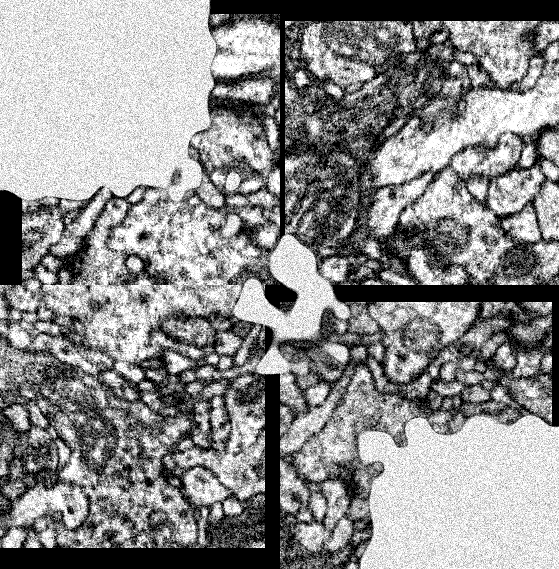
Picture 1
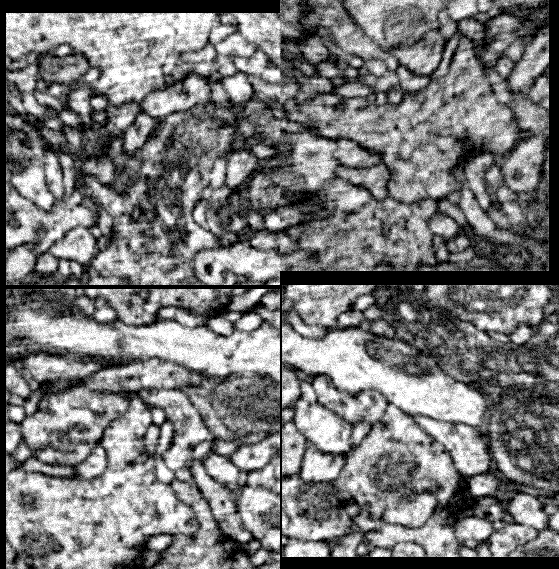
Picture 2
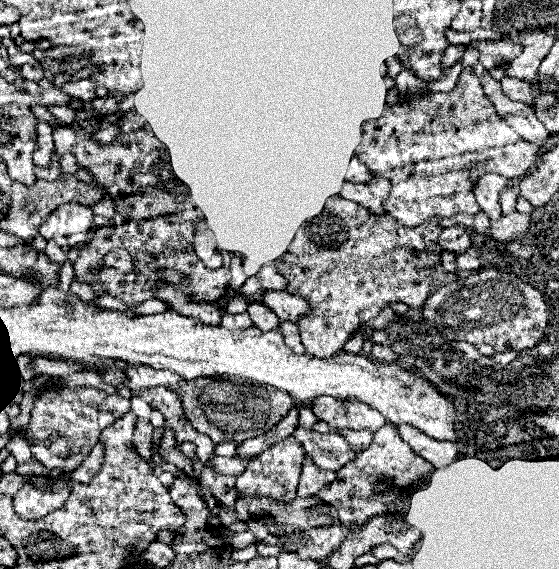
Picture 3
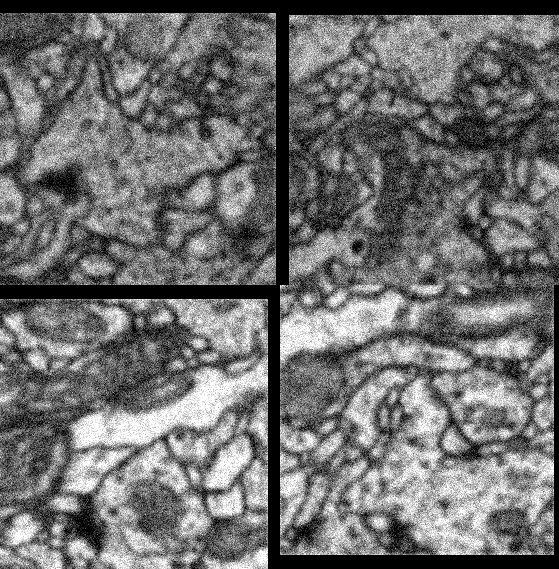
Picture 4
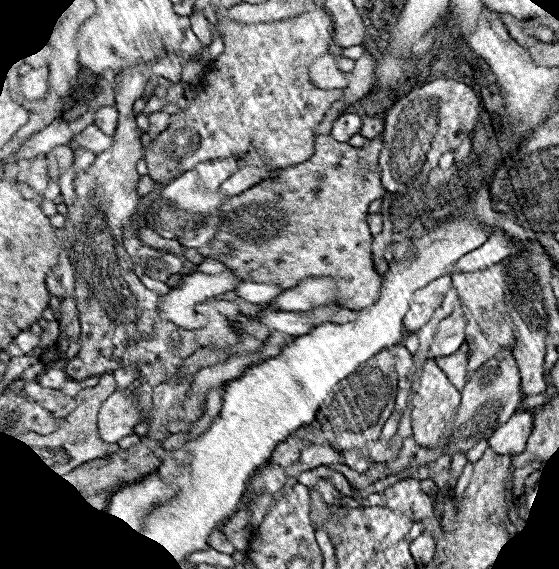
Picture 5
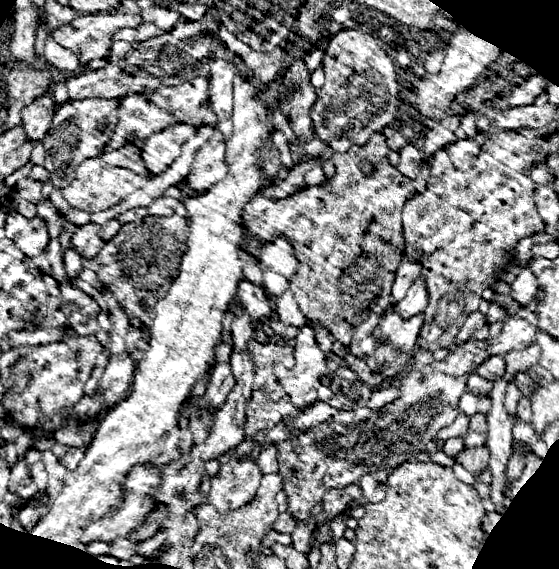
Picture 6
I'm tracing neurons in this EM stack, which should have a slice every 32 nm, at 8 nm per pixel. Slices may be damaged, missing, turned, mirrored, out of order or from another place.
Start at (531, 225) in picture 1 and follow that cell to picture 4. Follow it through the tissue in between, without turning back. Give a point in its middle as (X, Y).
(223, 506)

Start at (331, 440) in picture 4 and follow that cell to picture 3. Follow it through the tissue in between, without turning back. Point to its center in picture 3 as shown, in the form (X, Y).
(233, 466)

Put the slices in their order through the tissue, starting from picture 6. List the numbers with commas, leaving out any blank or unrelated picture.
6, 5, 3, 1, 2, 4

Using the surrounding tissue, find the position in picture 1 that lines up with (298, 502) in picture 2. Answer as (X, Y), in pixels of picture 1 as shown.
(543, 260)

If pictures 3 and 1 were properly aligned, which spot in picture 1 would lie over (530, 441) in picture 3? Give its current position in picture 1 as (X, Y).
(309, 182)

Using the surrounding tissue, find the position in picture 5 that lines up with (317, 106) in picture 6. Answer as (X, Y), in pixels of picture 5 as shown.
(425, 179)

